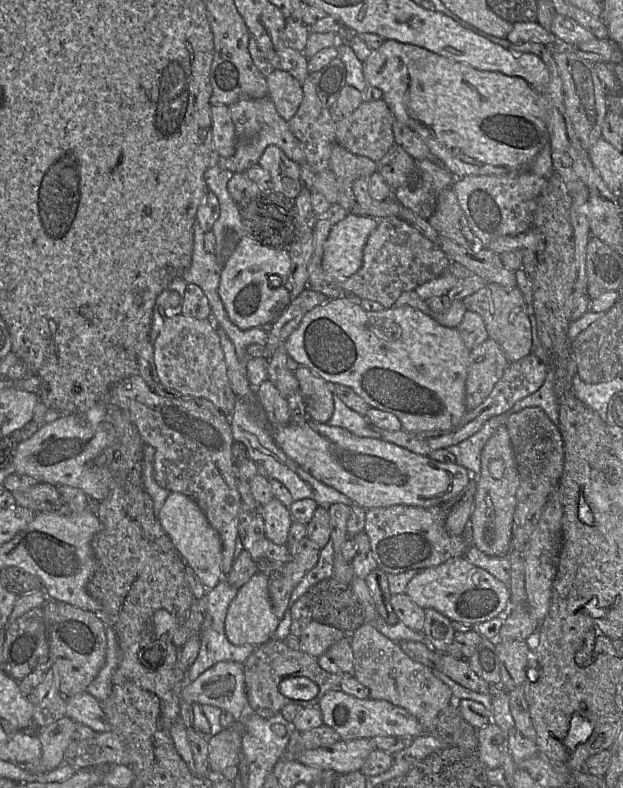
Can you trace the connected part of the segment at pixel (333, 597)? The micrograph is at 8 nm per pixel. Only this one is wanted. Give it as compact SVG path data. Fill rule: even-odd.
M330 577L311 587L307 595L311 618L351 634L365 623L364 610L350 585Z

